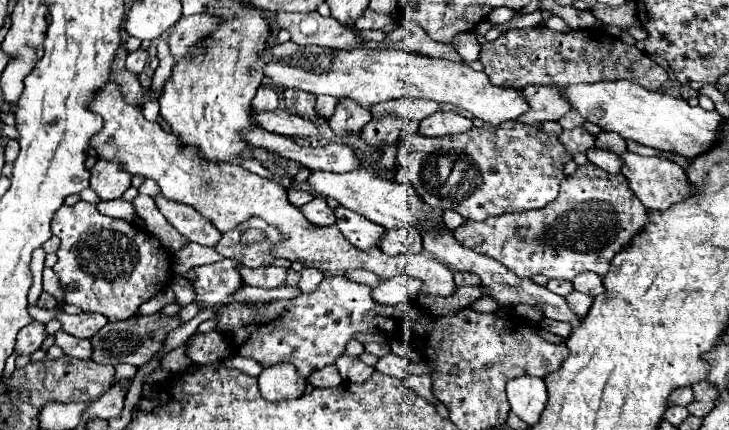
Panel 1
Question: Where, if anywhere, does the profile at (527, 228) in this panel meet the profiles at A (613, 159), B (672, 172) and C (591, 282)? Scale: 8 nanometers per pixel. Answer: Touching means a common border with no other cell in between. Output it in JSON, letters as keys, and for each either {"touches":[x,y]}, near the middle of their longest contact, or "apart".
{"A":{"touches":[604,169]},"B":{"touches":[633,191]},"C":{"touches":[588,271]}}

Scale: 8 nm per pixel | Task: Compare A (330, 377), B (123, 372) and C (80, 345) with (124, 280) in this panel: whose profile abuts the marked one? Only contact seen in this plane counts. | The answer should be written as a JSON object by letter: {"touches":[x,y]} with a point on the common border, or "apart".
{"A":"apart","B":"apart","C":"apart"}

